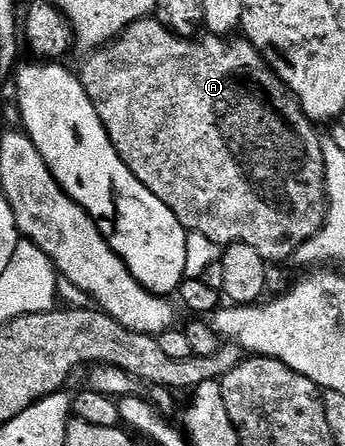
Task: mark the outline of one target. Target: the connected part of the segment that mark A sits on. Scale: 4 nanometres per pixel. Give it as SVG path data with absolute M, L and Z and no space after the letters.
M155 19L136 21L128 25L119 36L114 37L107 45L94 49L79 68L79 76L83 87L87 91L87 99L95 103L95 111L123 163L155 195L155 199L163 199L167 207L179 219L181 226L187 231L207 235L219 246L247 243L247 247L255 247L259 255L267 263L273 261L286 261L303 247L324 225L327 198L325 190L325 163L322 149L323 137L316 133L314 122L301 110L296 97L290 95L285 84L279 80L269 68L265 60L259 55L257 48L247 40L226 40L224 37L201 35L196 39L187 37L174 37L167 27L163 27Z

